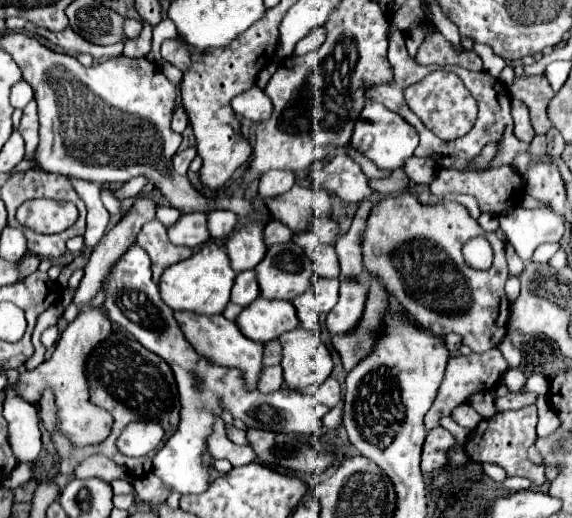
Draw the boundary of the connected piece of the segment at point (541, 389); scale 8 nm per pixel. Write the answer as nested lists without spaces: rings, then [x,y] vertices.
[[[532,374],[528,380],[526,380],[526,386],[522,388],[522,394],[526,392],[536,392],[536,394],[548,394],[550,390],[550,382],[546,376],[542,374]]]

